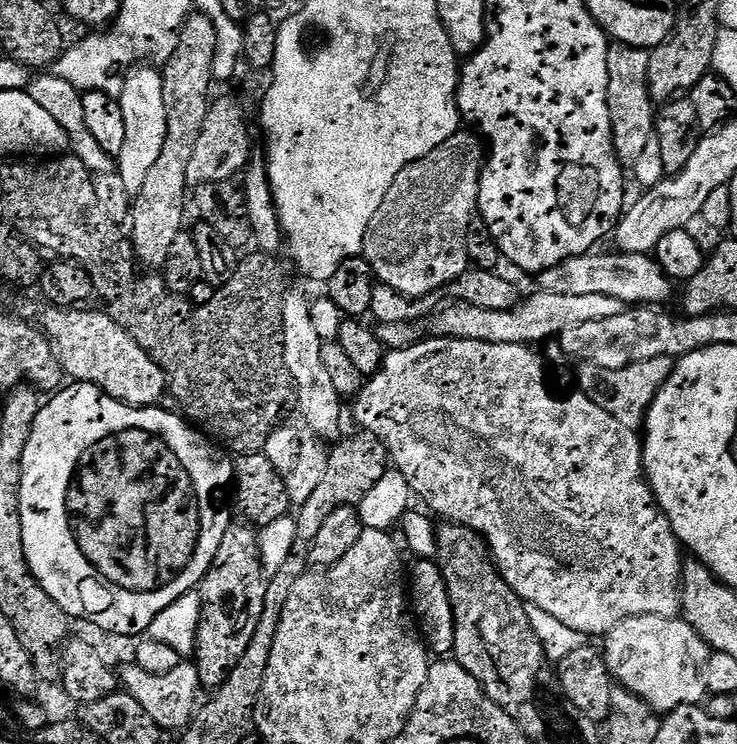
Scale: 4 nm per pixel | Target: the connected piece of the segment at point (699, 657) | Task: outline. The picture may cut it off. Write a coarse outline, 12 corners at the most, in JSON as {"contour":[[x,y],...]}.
{"contour":[[682,618],[603,637],[613,681],[658,714],[709,695],[713,649]]}

